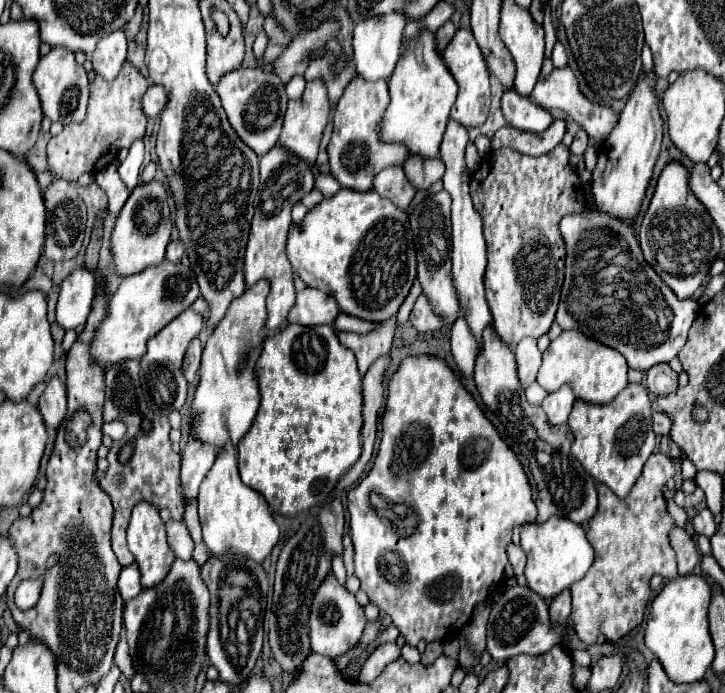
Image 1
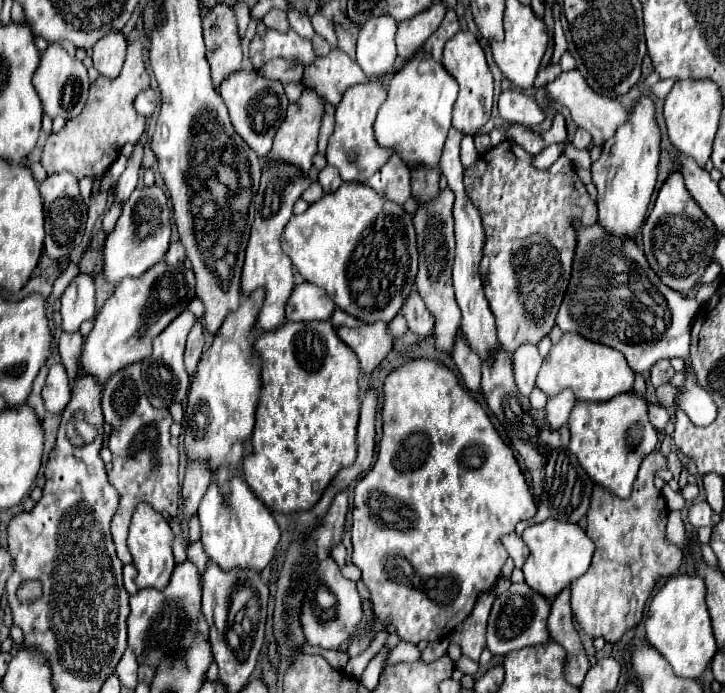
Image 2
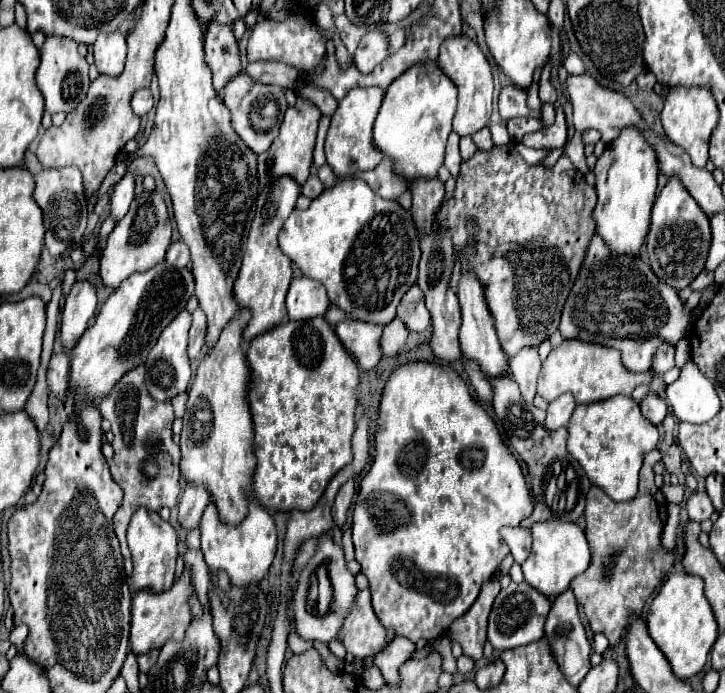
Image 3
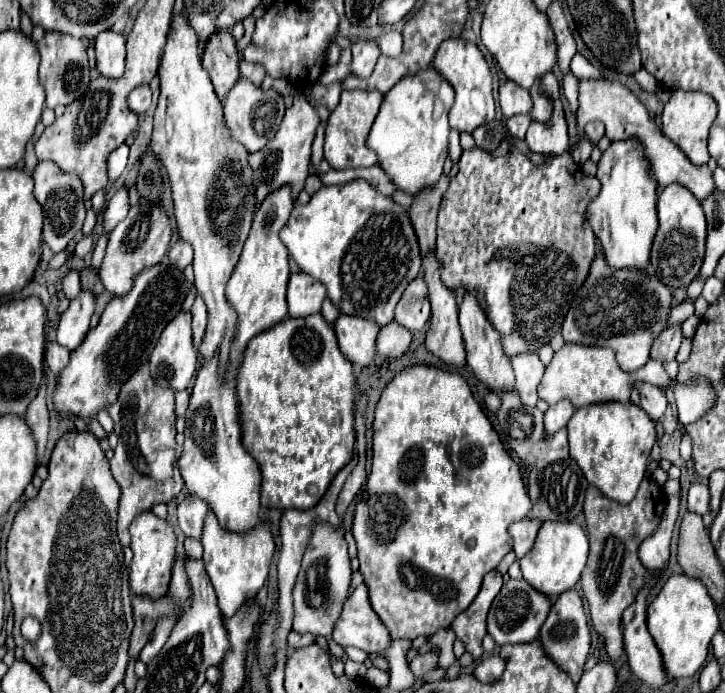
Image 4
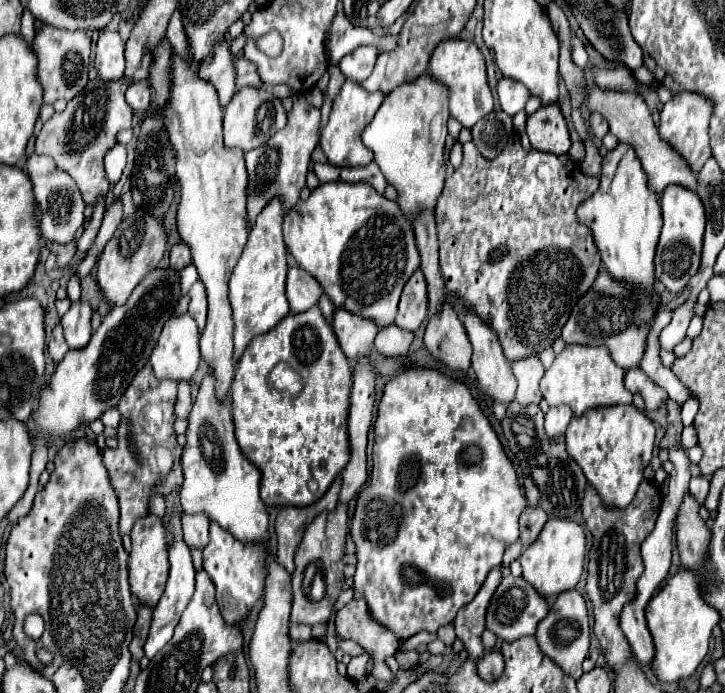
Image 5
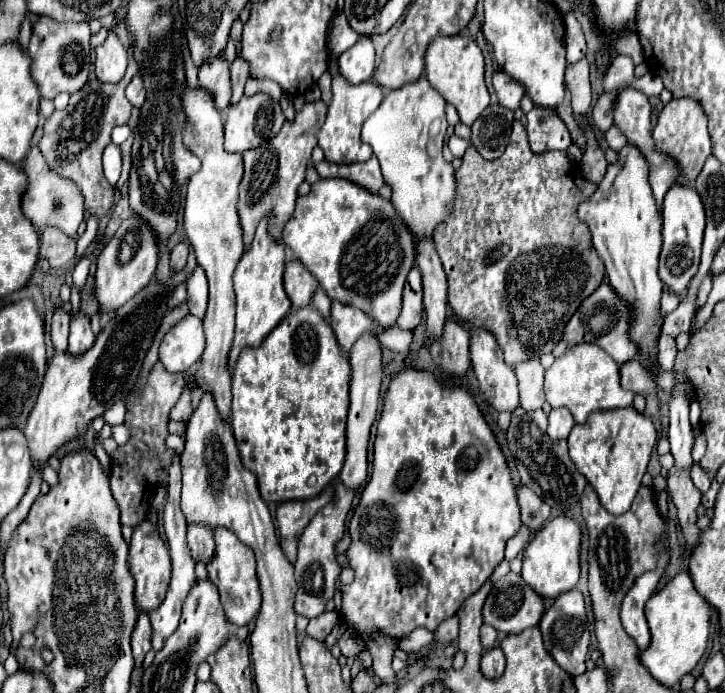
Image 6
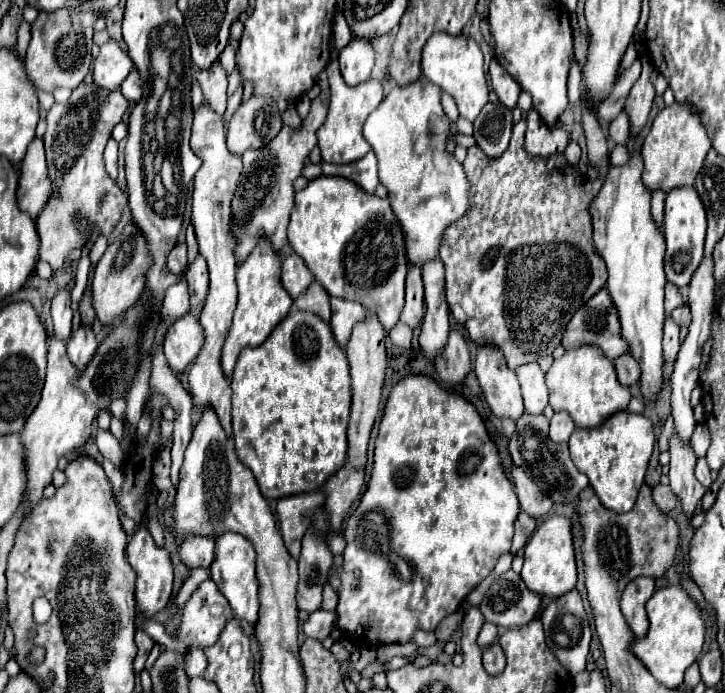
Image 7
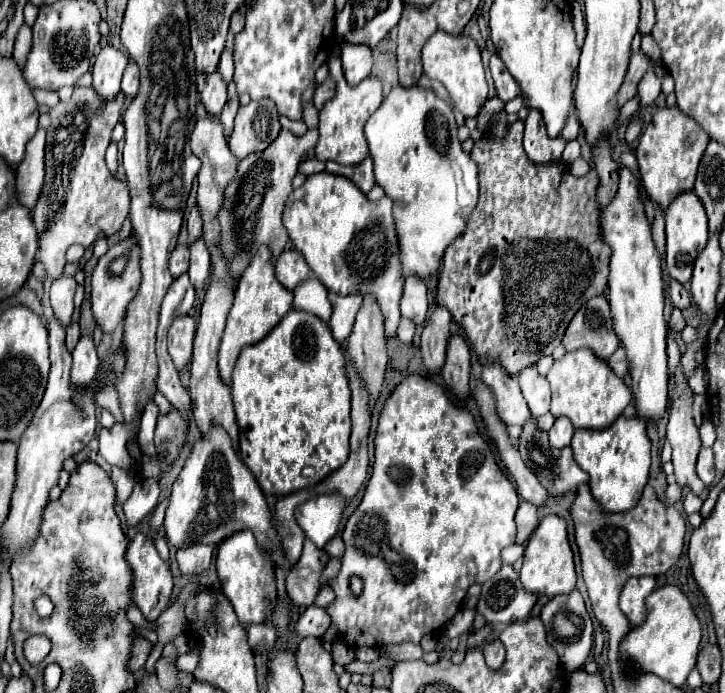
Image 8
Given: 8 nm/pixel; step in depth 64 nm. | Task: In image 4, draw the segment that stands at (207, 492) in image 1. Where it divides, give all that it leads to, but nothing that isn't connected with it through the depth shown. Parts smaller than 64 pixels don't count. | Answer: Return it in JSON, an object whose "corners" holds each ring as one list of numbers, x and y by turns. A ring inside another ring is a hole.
{"corners":[[208,510,202,532,204,546,204,564,206,572,212,580,212,586,218,596,218,606,224,616,232,616,248,596,254,596,268,578,268,568,274,556,274,538,270,532,268,518,260,518,260,524,250,528,248,532,232,532,218,524,212,510]]}

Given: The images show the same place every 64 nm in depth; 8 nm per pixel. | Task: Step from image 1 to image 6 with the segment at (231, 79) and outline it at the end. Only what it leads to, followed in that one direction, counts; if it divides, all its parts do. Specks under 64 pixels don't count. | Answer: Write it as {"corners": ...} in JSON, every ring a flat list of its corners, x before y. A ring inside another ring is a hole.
{"corners":[[254,94,254,96,242,96,240,102,228,106,226,122,224,122,224,148,228,152,246,152,252,148,258,148,260,144,268,142,276,132,280,132,282,124,286,122,280,102,270,98,268,94]]}

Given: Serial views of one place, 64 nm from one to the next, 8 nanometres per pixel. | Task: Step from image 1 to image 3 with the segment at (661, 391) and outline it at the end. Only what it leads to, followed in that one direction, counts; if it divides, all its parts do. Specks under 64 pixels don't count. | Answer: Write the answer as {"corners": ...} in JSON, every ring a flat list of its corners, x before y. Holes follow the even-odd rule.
{"corners":[[660,348,660,352,656,352,656,360,654,360,654,372,658,378,664,376,664,372,668,372,674,366,674,350,672,348]]}

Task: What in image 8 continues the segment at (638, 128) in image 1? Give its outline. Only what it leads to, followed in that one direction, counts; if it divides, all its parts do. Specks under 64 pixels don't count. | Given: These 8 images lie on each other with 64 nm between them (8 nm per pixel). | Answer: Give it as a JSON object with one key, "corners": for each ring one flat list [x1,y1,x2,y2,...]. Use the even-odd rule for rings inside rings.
{"corners":[[620,168,618,170,618,190,614,194,614,198,606,204,606,206,600,206,600,236,604,240,604,244,610,248,610,278,608,278,608,300,610,300,610,306,612,306,612,316,614,316,614,332,616,336,620,338,624,350,626,350,626,356,630,360,630,366,632,366,632,394,634,394,634,402,636,402,636,408,638,408,638,416,644,418,644,420,658,420,662,416,662,412,666,410,666,386,668,386,668,358,666,358,666,320,664,320,664,278,662,278,662,258,660,258,660,252,654,244,654,238,652,238,652,226,650,226,650,220,646,218,646,212,644,212,644,200,642,200,642,184,640,184,640,178,630,170,630,168]]}

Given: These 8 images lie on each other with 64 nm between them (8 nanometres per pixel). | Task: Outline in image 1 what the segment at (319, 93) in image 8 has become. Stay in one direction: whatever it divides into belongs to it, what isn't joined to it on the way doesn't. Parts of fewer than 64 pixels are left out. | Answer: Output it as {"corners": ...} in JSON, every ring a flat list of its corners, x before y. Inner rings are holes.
{"corners":[[322,78,306,82,304,94,298,100,288,102,288,110,286,110,286,116,284,116,284,126,282,126,282,134,280,134,278,144,288,146,288,150,296,152,298,156,304,156,304,160,308,160,308,164,314,164,316,156,318,156,318,146,320,146,322,134,324,134,324,128,330,122,332,108,334,106,328,100,326,82]]}

